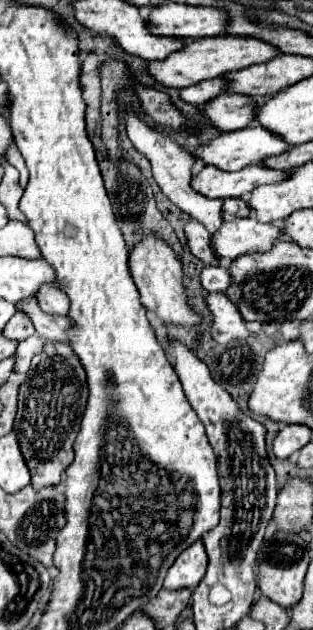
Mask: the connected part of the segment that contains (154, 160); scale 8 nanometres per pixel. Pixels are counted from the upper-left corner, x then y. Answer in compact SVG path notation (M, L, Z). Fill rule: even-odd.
M132 110L126 112L124 116L126 120L126 134L130 138L130 142L134 144L134 148L138 152L142 152L152 166L152 174L154 180L158 182L160 190L170 198L170 202L174 202L182 212L186 212L190 218L198 220L200 224L204 224L208 228L208 232L216 232L222 224L222 200L212 200L206 196L200 196L198 192L194 192L190 188L190 180L192 180L192 162L194 158L180 146L176 144L168 134L148 126L140 116L136 116Z

